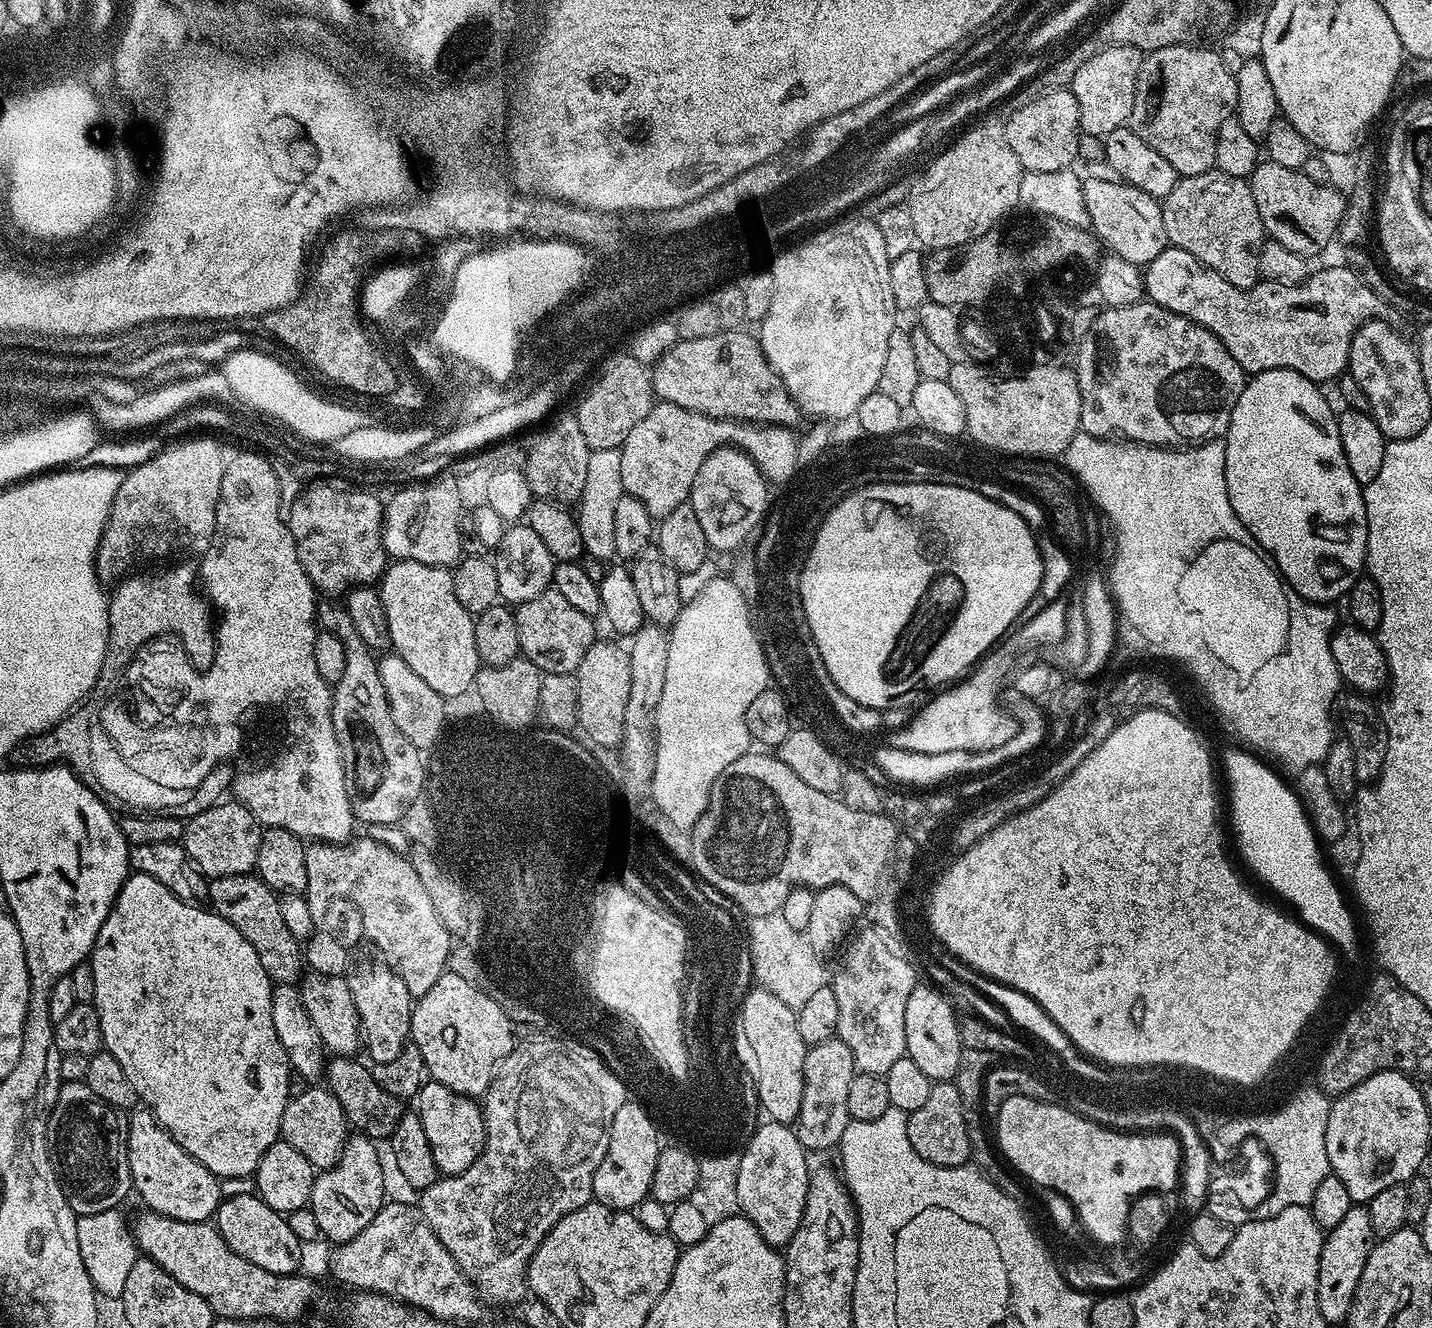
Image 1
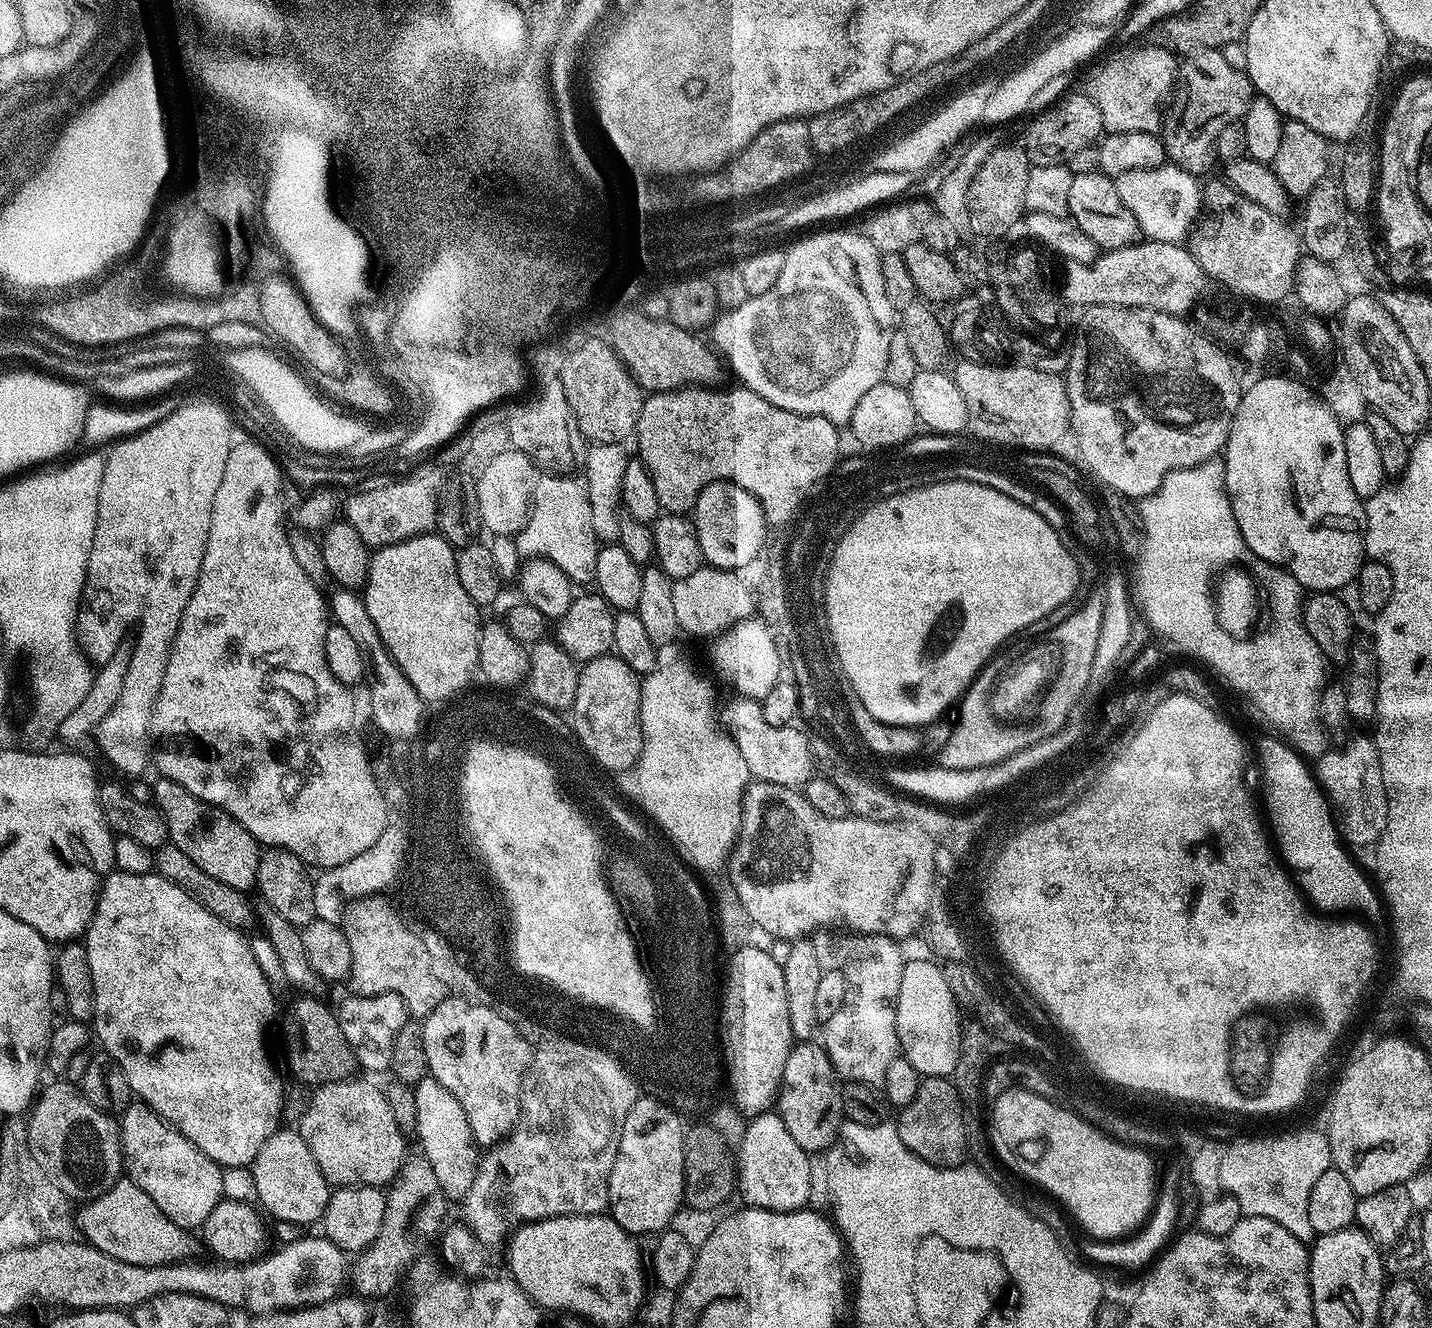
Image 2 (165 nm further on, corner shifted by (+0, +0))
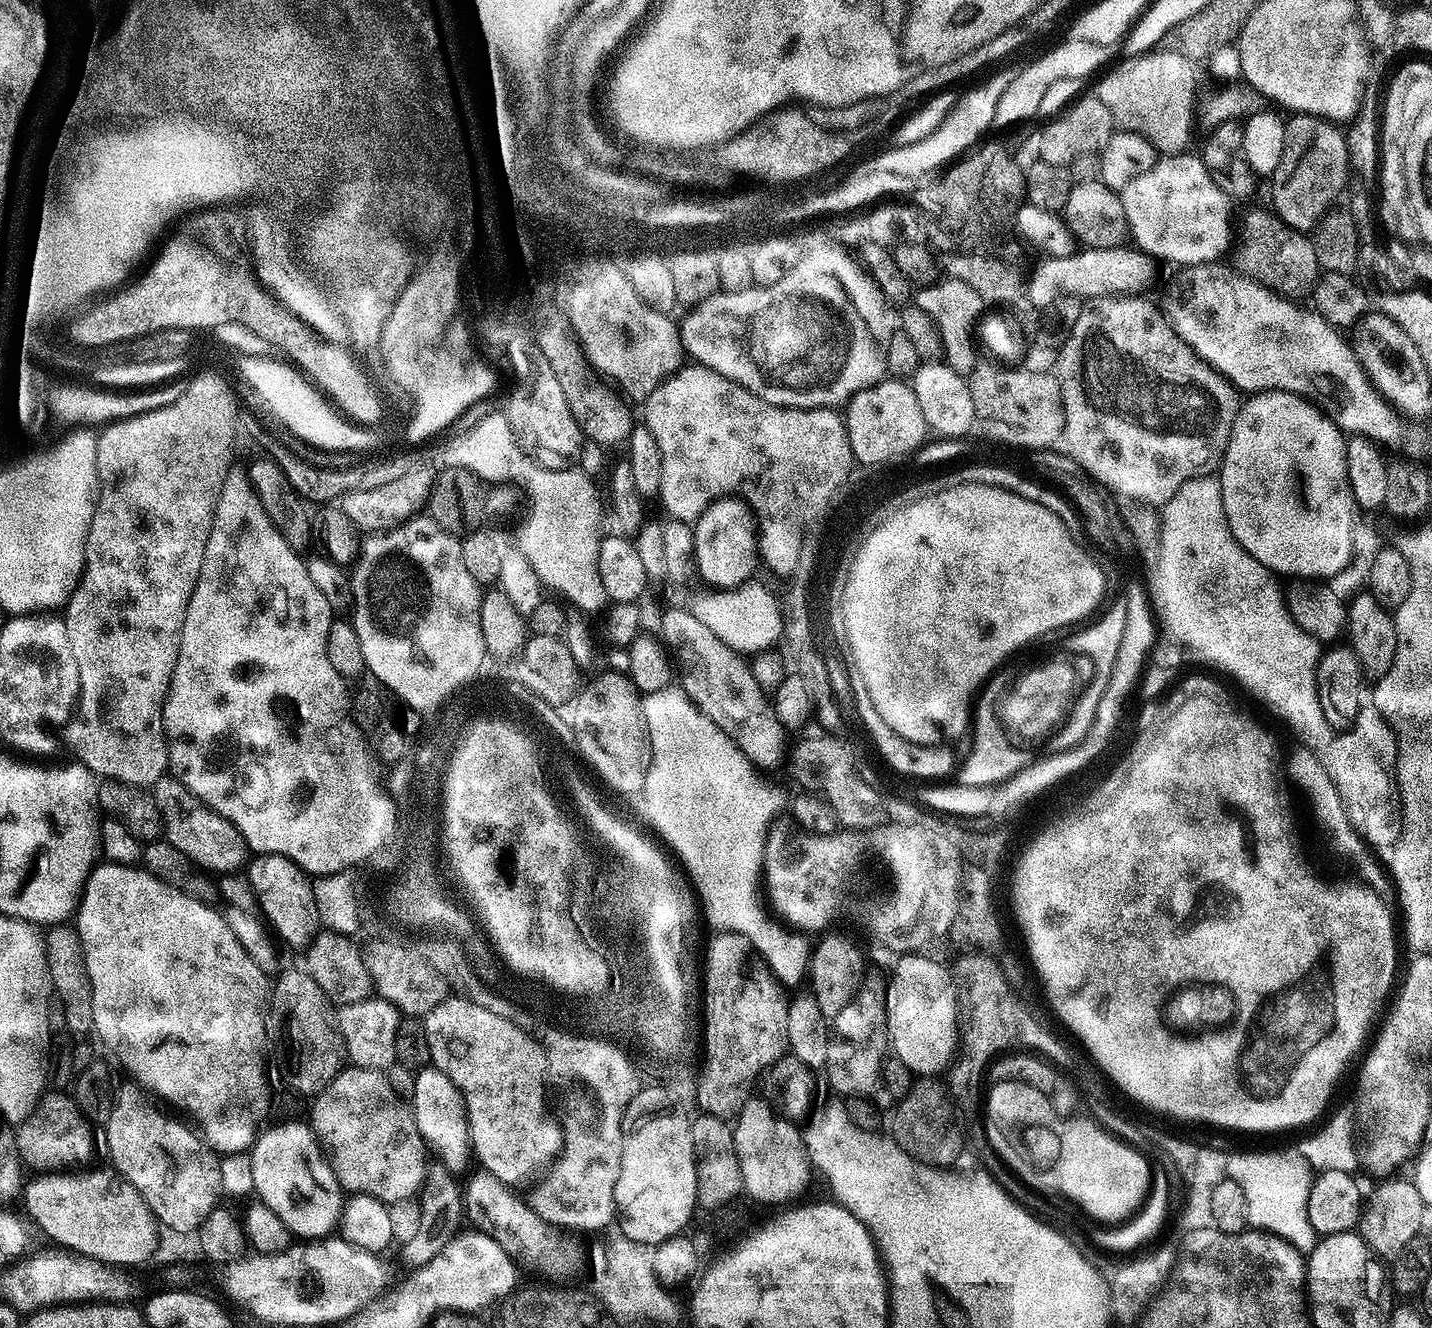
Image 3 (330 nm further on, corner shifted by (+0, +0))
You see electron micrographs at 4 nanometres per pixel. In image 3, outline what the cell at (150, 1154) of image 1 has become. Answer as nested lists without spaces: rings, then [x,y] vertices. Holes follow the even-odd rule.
[[[127,1083],[115,1089],[116,1105],[106,1125],[111,1167],[142,1194],[152,1215],[163,1227],[195,1232],[218,1206],[216,1199],[222,1196],[221,1157],[182,1121],[159,1112],[151,1104],[149,1093],[139,1084]]]

